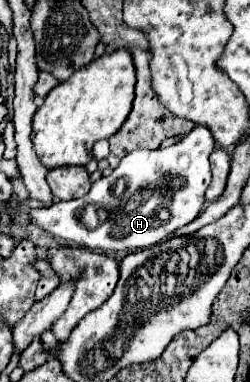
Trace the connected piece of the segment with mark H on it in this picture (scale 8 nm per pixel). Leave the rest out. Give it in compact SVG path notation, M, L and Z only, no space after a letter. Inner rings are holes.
M194 127L180 143L166 149L136 149L128 153L108 177L100 177L84 197L30 209L30 221L78 247L102 251L138 251L152 247L198 217L204 203L204 191L210 183L208 155L212 151L214 141L206 127ZM142 189L148 189L150 193L142 195ZM152 189L158 189L160 193L152 193ZM84 205L98 205L108 213L108 219L96 229L86 229L82 223Z

